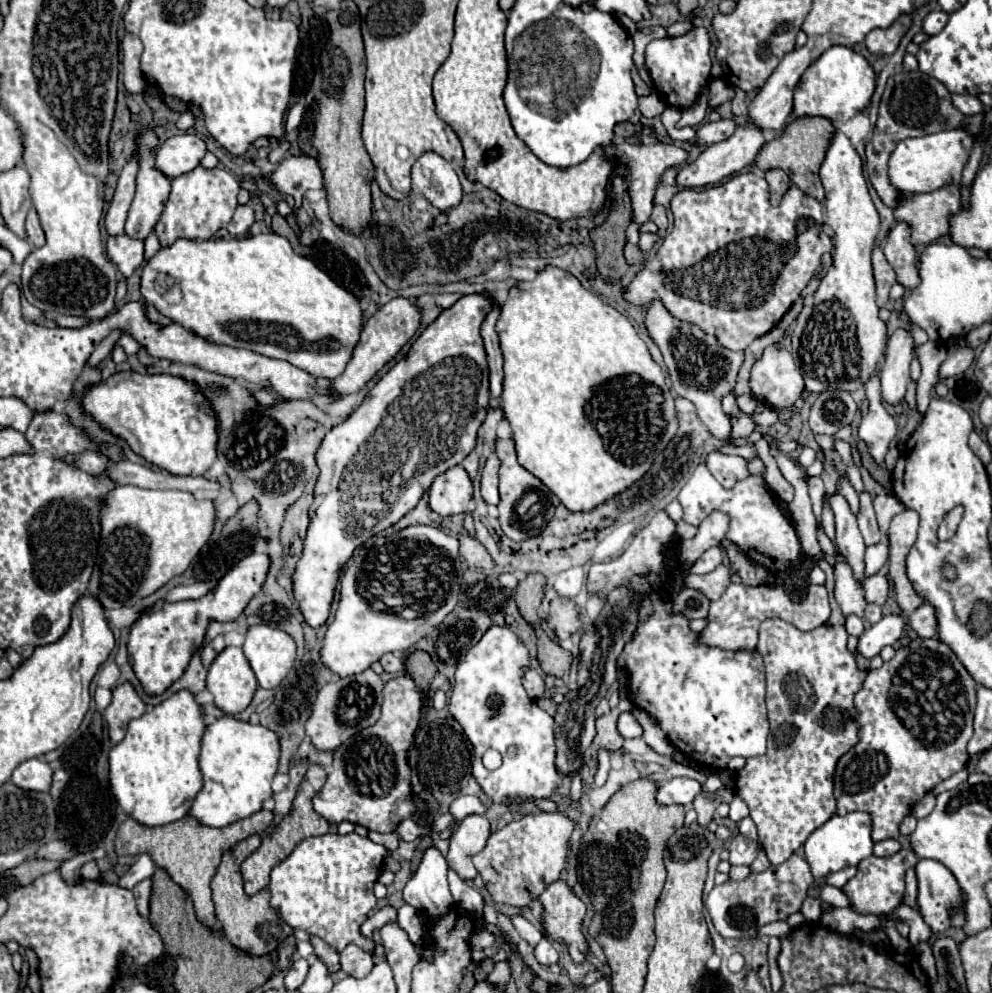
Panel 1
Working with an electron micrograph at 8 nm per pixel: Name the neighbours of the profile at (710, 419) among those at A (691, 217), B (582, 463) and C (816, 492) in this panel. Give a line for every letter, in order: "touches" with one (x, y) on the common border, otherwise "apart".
A: touches (693, 324)
B: touches (669, 383)
C: apart

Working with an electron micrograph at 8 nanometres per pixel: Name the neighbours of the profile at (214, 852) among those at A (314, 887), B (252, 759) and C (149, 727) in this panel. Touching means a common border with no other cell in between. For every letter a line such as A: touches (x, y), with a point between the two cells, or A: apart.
A: apart
B: touches (226, 824)
C: touches (157, 825)

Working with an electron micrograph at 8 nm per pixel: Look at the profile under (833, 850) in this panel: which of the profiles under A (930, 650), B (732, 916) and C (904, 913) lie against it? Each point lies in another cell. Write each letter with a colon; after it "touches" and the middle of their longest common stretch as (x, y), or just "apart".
A: touches (864, 811)
B: touches (809, 868)
C: apart

